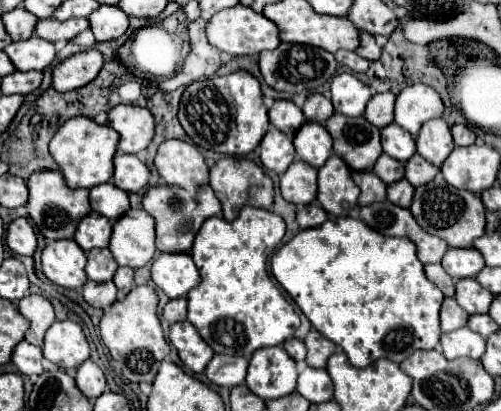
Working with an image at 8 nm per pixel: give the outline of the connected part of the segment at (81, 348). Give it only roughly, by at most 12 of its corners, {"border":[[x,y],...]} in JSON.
{"border":[[55,321],[43,355],[61,369],[89,359],[81,325]]}

